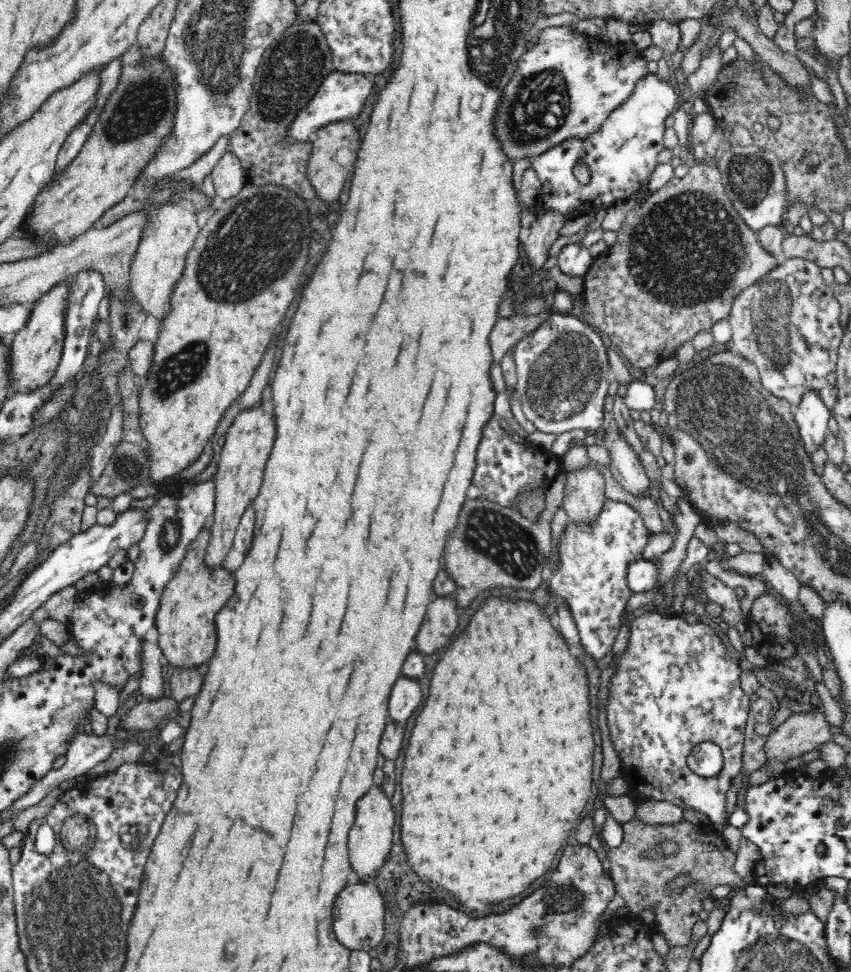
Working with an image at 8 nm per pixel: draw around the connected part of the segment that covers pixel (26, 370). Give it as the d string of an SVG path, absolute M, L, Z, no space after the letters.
M74 276L66 278L40 296L32 306L26 325L14 336L11 342L11 391L32 392L54 376L66 338L65 310L73 280Z

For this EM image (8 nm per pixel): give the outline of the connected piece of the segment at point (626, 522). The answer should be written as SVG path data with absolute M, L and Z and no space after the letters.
M605 499L603 509L594 525L578 527L576 523L568 520L566 531L560 542L560 569L553 572L549 591L552 598L566 600L579 630L580 643L596 660L604 658L610 652L616 635L621 632L620 620L623 620L622 615L626 610L628 599L633 594L627 585L627 569L634 560L643 558L642 551L650 534L637 511L628 504L608 499Z

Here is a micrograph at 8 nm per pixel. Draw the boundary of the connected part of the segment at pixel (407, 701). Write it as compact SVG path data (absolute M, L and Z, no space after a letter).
M400 678L394 688L392 688L392 696L390 696L390 718L396 720L398 724L406 726L408 718L416 712L416 708L422 702L422 694L420 694L420 684L408 678Z

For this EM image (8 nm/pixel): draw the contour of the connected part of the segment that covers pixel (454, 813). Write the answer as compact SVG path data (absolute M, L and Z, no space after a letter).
M490 598L478 608L470 624L466 626L466 630L458 636L458 640L450 644L450 648L444 652L440 662L434 666L428 698L416 718L416 724L412 728L408 748L406 748L406 758L404 758L406 762L402 772L404 800L402 800L400 834L402 834L404 848L408 852L408 862L412 870L422 880L436 882L438 886L450 890L466 908L478 910L480 906L518 896L530 886L530 880L534 882L536 878L550 872L556 852L562 848L568 832L572 832L574 826L578 824L580 812L588 802L590 786L592 786L592 754L594 754L590 700L556 700L556 698L588 698L586 670L580 662L576 662L576 658L570 654L570 648L566 644L568 644L566 639L550 624L548 616L540 610L538 604L528 600L512 602L502 598Z

